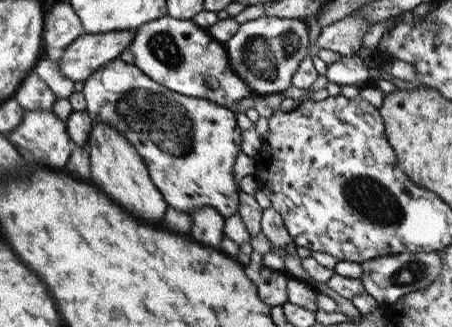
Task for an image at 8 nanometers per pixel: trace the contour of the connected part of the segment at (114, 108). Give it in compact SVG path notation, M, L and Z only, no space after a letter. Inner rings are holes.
M114 59L84 81L82 94L93 122L105 122L126 137L147 166L149 178L163 199L189 213L193 199L214 207L224 218L239 213L234 164L242 144L236 112L208 99L171 91L145 75L135 64Z

